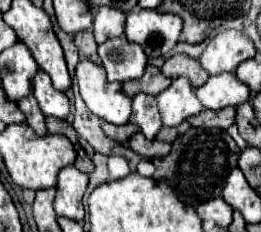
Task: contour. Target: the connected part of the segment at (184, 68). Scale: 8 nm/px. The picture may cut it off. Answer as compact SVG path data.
M173 55L173 57L169 57L167 61L165 61L165 65L161 67L161 73L165 75L165 77L179 77L179 75L187 75L189 79L191 79L191 83L193 83L193 87L201 87L207 79L209 79L209 75L207 75L207 71L201 67L201 63L199 61L195 61L193 57L189 57L189 55Z

